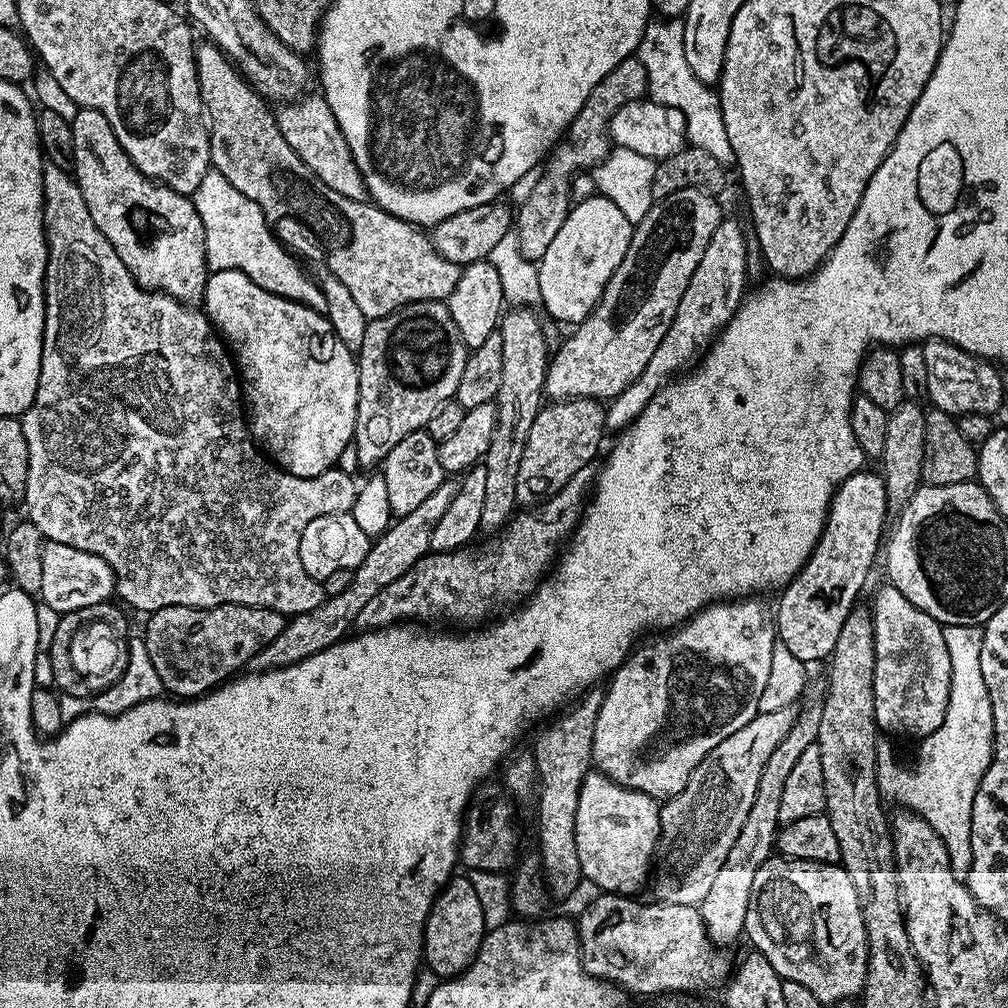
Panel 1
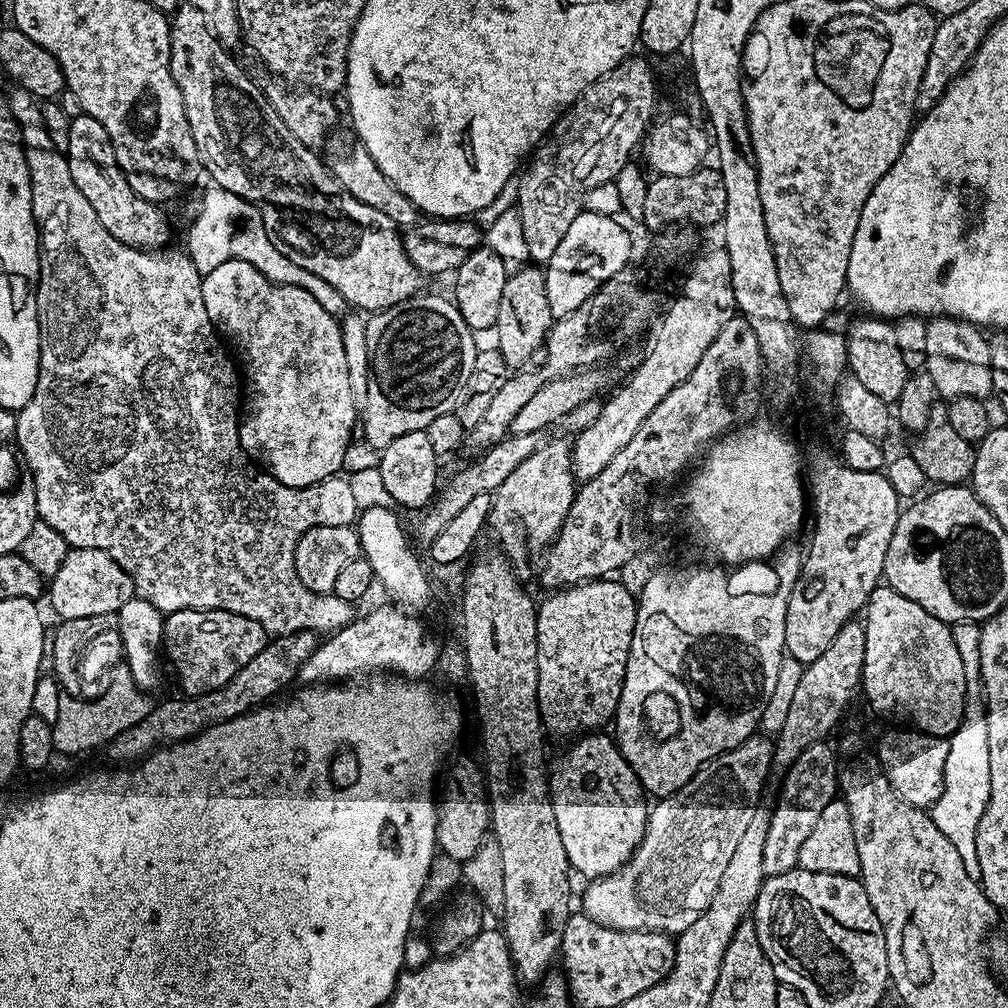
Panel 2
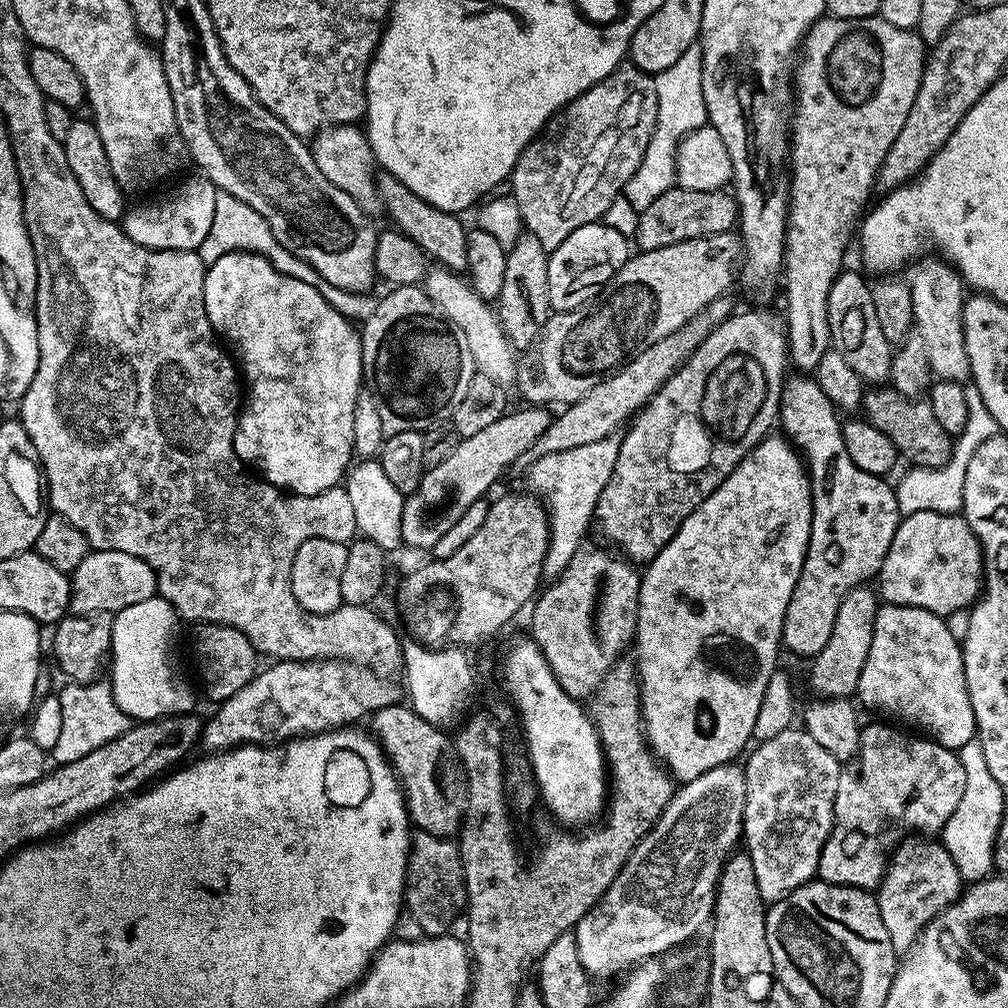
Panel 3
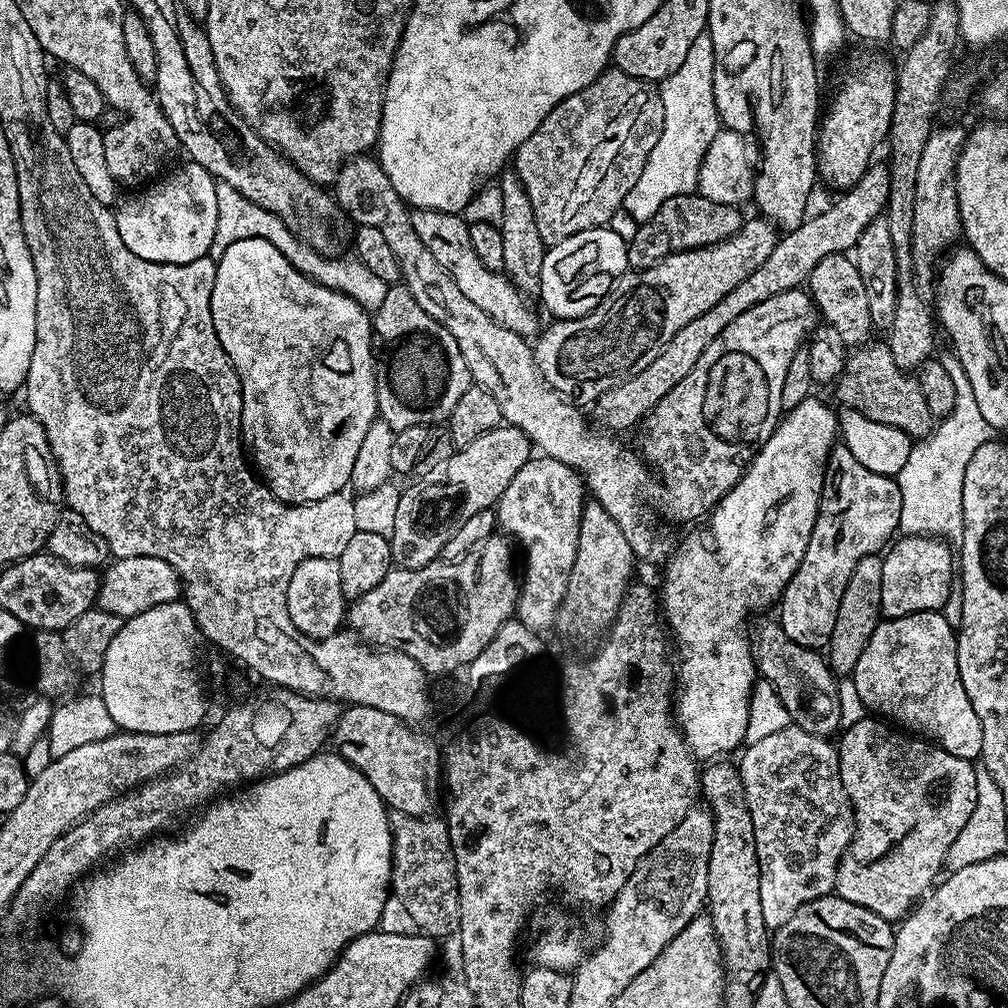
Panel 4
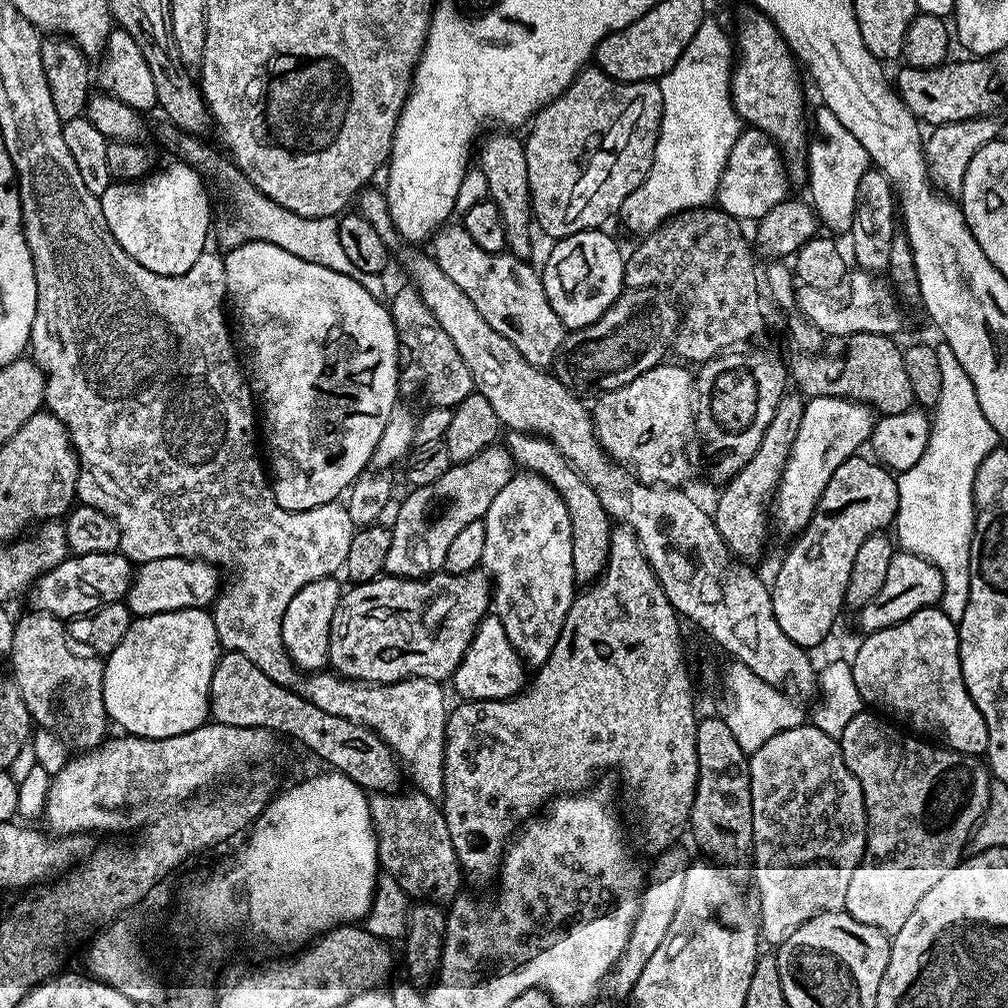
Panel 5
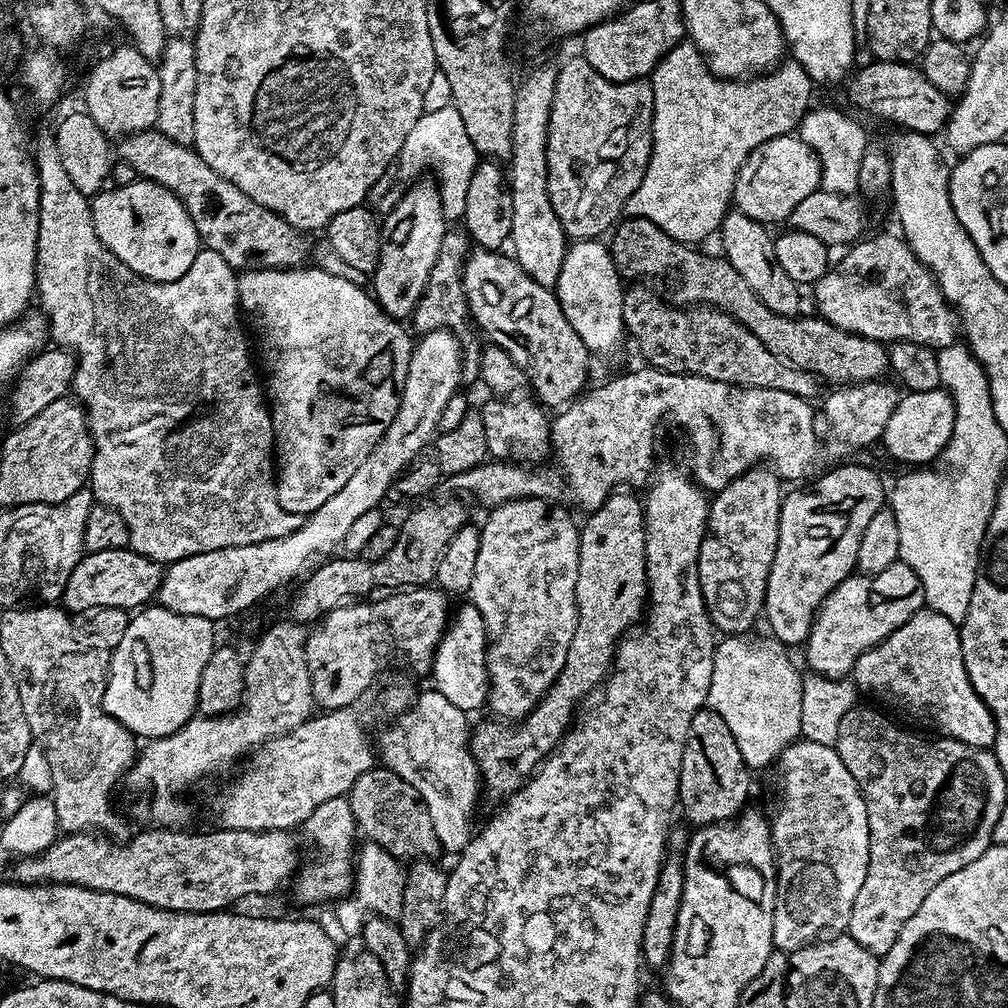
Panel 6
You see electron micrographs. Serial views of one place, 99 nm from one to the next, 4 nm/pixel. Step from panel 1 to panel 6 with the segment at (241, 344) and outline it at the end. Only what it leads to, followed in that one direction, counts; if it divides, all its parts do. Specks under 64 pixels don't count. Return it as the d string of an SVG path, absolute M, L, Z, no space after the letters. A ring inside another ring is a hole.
M301 266L298 268L250 268L241 271L236 278L236 289L240 299L240 307L256 319L260 327L260 344L264 347L266 355L272 359L272 369L266 376L266 396L270 401L272 413L272 435L274 437L274 468L276 477L276 496L280 499L280 505L286 510L297 512L302 517L307 517L322 506L346 482L350 482L350 474L366 462L366 458L374 450L374 446L384 436L384 431L390 426L392 419L396 417L396 411L400 409L400 390L404 386L404 379L408 376L408 363L412 357L414 340L408 337L408 332L403 328L399 319L386 315L376 303L373 293L365 290L361 285L350 282L338 274L330 274L319 266Z

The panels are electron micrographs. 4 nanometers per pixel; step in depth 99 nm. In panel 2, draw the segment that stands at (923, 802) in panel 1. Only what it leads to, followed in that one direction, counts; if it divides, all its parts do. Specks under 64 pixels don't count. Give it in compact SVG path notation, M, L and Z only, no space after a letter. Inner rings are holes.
M976 622L951 625L954 646L958 646L958 654L962 654L962 666L966 670L966 686L968 701L964 710L964 721L958 730L947 737L948 753L944 767L944 789L935 804L931 805L930 815L938 830L954 842L954 850L962 854L962 866L966 866L966 874L970 878L980 879L978 866L978 850L976 835L978 822L988 805L990 798L990 746L988 745L988 718L986 708L980 699L982 685L980 682L980 630Z

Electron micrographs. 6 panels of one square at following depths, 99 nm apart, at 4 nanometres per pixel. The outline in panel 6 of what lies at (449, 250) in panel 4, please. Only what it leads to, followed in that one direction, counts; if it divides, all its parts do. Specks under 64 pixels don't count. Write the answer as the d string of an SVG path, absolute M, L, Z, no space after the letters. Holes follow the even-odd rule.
M473 247L462 261L464 300L471 319L476 319L477 326L493 336L498 347L519 366L525 381L536 387L535 395L543 405L552 410L567 406L585 391L589 350L562 314L555 291L534 282L515 256L504 254Z

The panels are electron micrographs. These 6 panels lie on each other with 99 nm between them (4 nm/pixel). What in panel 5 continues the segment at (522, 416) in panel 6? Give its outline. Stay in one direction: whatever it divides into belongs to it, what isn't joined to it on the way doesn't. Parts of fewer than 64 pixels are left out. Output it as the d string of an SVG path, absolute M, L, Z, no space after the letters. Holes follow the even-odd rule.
M530 432L507 433L506 447L513 461L523 471L532 472L536 476L546 478L558 490L562 502L566 502L566 514L570 514L570 538L574 546L574 570L577 581L591 582L604 573L610 550L613 521L608 515L606 506L598 498L594 486L574 470L572 463L563 456L545 436L537 436Z

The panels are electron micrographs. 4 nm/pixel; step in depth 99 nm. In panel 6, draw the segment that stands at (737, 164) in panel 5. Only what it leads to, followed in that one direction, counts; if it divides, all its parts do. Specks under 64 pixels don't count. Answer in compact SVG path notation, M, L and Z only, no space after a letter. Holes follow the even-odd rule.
M799 135L775 136L759 144L746 158L736 179L732 200L735 211L754 218L760 224L775 226L779 220L787 221L798 202L820 187L820 163L814 150L810 150Z

